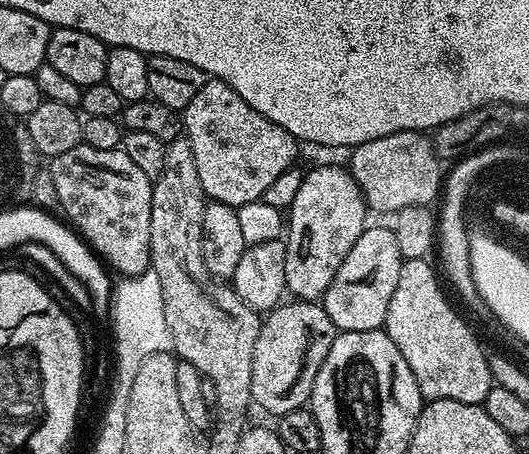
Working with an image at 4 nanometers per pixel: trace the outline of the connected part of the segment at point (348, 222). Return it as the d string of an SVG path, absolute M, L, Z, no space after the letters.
M324 164L321 168L308 168L304 173L302 187L294 197L291 208L286 212L286 282L285 289L298 300L319 301L324 292L334 282L334 274L342 266L346 254L358 242L364 232L366 205L364 197L360 195L360 188L354 182L351 171L347 167L335 168L332 164Z

